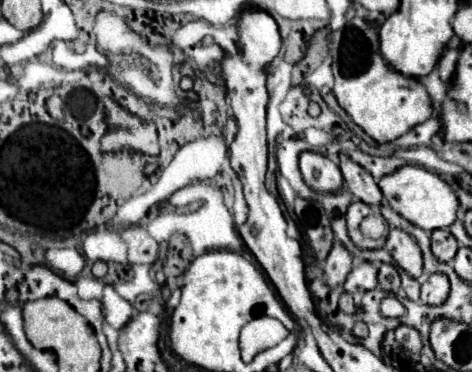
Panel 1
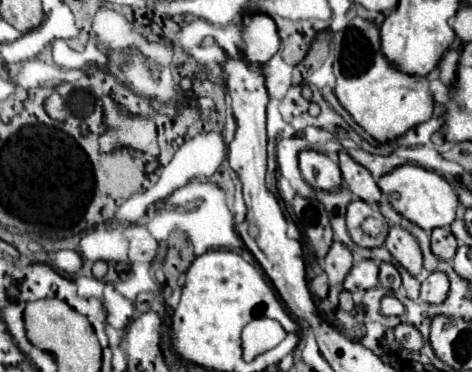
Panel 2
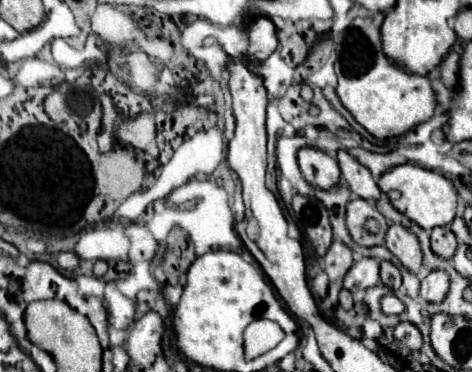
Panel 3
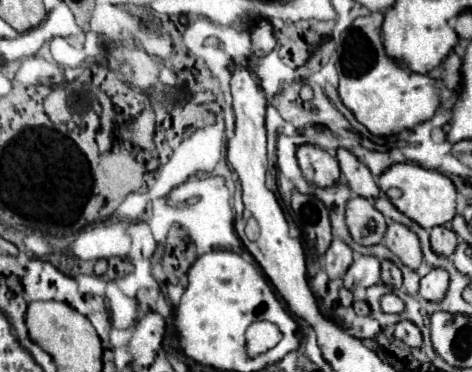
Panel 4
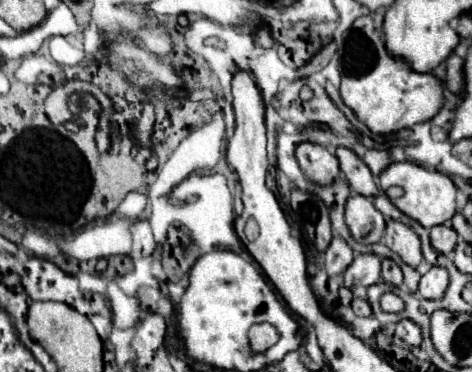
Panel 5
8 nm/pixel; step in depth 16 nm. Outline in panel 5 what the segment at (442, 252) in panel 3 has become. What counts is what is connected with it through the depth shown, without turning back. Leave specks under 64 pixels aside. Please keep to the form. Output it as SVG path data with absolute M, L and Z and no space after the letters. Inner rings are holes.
M442 224L430 230L430 240L432 240L432 248L440 254L450 254L456 248L456 232L452 230L450 224Z

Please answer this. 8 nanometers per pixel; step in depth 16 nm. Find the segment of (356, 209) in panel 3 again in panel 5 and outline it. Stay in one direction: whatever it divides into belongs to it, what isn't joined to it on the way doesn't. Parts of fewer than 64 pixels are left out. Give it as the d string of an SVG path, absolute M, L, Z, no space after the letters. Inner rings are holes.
M350 196L346 204L346 224L350 228L350 234L360 244L374 244L380 242L386 220L376 210L374 202L366 196Z

